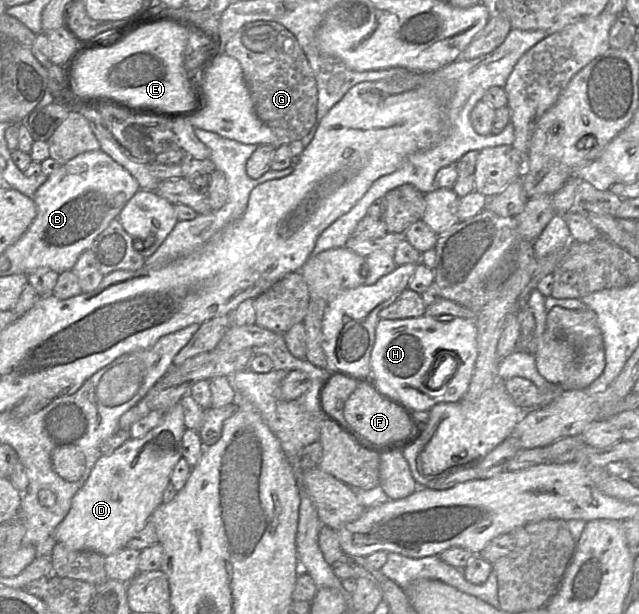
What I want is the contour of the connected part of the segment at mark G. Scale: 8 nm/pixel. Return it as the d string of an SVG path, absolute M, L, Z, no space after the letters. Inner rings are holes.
M257 20L242 26L219 50L235 58L241 65L257 117L277 136L277 146L304 138L317 118L318 92L309 61L297 38L274 20Z

